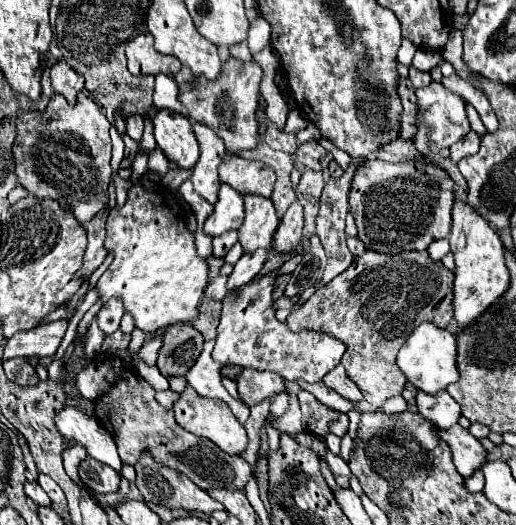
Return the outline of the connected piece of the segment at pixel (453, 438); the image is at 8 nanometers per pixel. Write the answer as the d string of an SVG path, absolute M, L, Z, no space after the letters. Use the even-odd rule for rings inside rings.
M454 425L448 431L440 431L440 439L450 445L454 465L462 477L472 477L474 471L482 469L486 463L486 449L468 433L468 429Z

